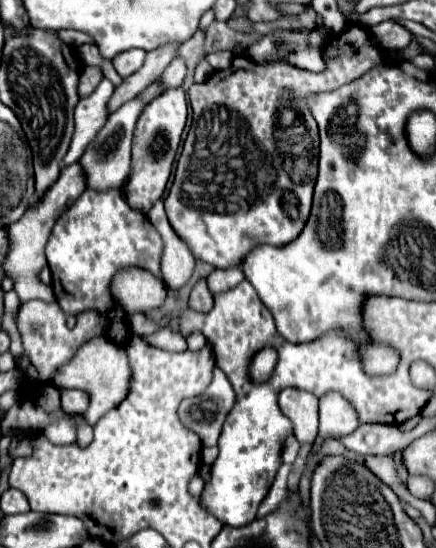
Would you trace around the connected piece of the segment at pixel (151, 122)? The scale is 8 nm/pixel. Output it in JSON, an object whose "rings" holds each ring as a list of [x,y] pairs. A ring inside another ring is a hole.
{"rings":[[[173,88],[161,94],[143,110],[135,128],[135,136],[133,136],[131,174],[125,182],[125,194],[129,198],[131,208],[147,214],[149,208],[163,196],[167,180],[171,176],[171,166],[173,166],[179,142],[181,142],[185,122],[187,122],[187,100],[181,88]]]}

